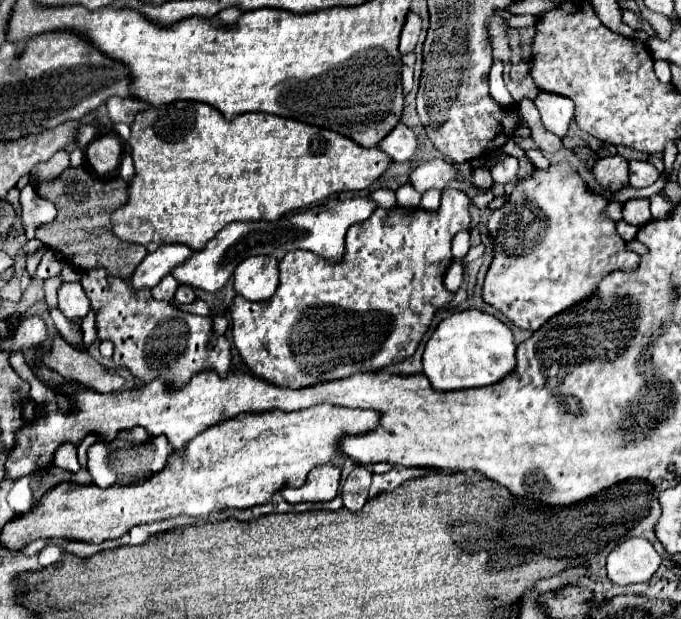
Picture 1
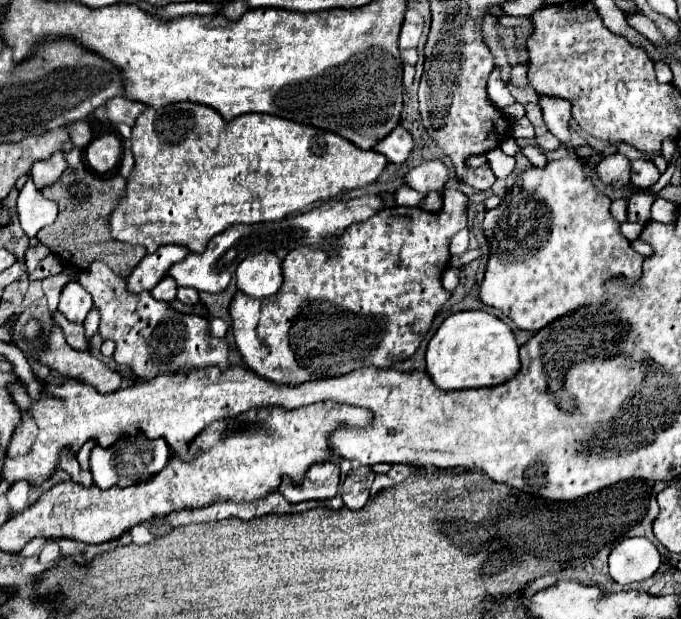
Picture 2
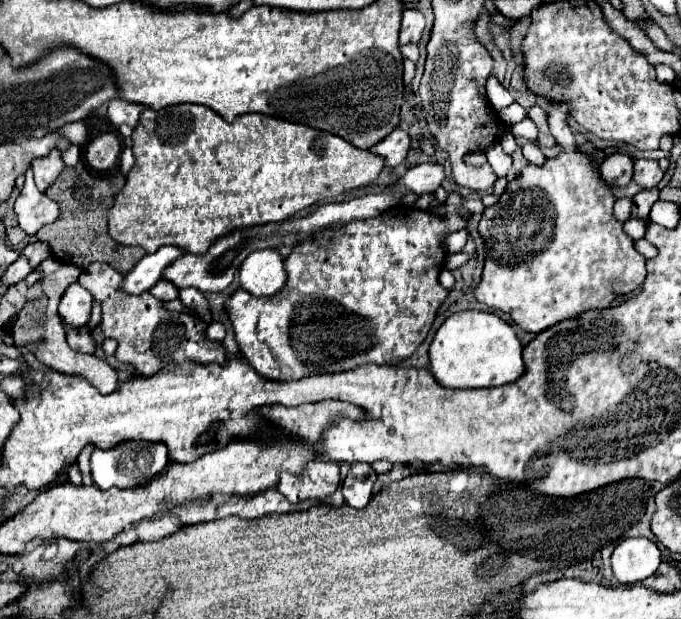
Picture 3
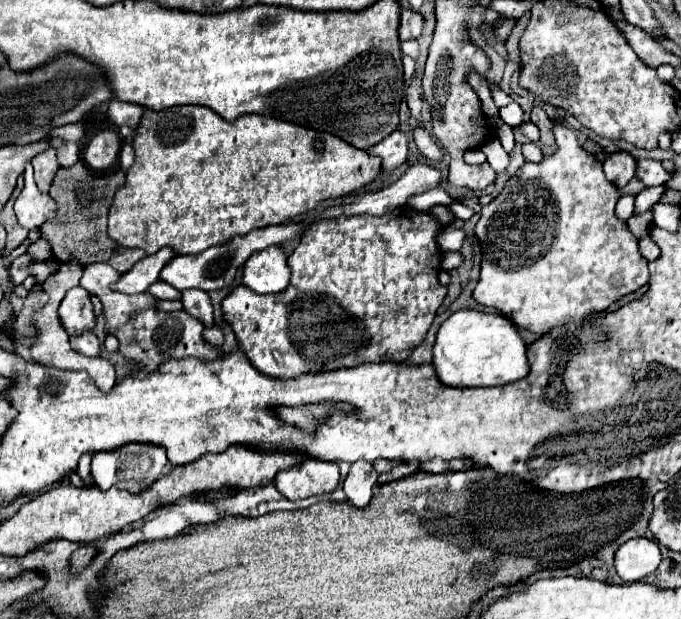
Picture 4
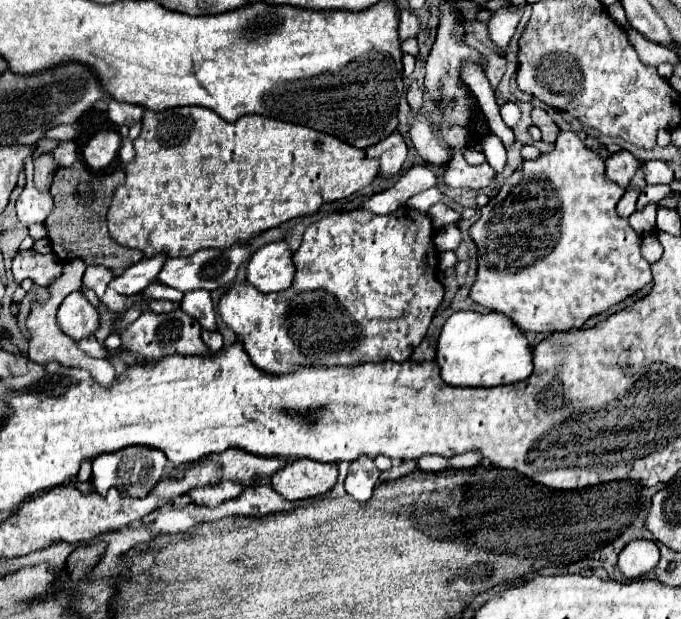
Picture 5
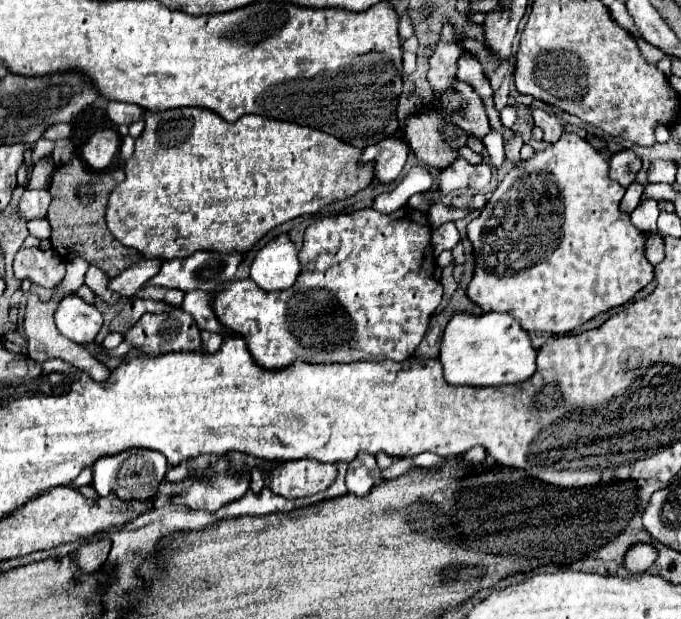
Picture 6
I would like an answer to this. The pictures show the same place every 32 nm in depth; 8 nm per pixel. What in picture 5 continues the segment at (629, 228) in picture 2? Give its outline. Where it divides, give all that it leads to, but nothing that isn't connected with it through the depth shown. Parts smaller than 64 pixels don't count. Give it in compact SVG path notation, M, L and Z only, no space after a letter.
M648 204L648 206L644 206L644 210L636 210L636 212L630 216L630 226L632 226L640 236L654 234L654 230L656 230L656 210L658 210L656 204Z

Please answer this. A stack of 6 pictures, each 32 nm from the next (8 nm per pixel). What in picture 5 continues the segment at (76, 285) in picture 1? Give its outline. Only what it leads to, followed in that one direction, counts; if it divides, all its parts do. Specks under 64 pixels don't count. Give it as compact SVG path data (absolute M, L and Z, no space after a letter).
M80 290L68 294L64 302L58 308L56 314L58 328L70 336L72 340L84 340L88 336L94 336L96 328L100 326L100 314L98 310L84 298Z

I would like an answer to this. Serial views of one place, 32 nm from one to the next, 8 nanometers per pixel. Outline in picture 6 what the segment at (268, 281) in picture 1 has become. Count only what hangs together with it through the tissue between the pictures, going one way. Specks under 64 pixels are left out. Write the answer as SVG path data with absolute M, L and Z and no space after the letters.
M280 234L260 248L250 266L250 278L268 292L288 290L298 280L300 272L298 248L288 234Z

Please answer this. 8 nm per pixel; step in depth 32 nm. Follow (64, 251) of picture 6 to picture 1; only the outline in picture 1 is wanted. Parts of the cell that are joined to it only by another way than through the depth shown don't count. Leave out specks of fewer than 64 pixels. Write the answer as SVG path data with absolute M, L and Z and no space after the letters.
M84 166L66 168L54 182L38 184L36 190L42 198L54 202L58 208L56 220L36 230L36 238L40 242L44 242L50 250L62 254L66 262L74 264L82 272L100 264L108 268L110 274L122 280L130 280L132 272L144 260L148 250L140 244L122 242L112 234L110 216L128 200L128 184L120 176L116 176L116 180L104 180Z

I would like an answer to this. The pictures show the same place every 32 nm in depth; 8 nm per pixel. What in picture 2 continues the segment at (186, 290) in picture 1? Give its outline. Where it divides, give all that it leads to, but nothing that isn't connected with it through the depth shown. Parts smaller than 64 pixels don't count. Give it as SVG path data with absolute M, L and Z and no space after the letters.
M178 288L178 300L188 306L198 306L202 302L196 288Z

